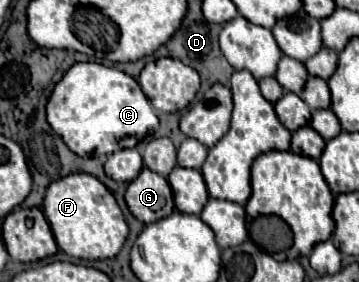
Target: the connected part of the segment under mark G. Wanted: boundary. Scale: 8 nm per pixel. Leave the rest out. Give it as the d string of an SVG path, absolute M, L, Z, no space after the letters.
M144 167L126 189L126 203L132 215L142 223L154 223L174 211L172 189L168 181Z

